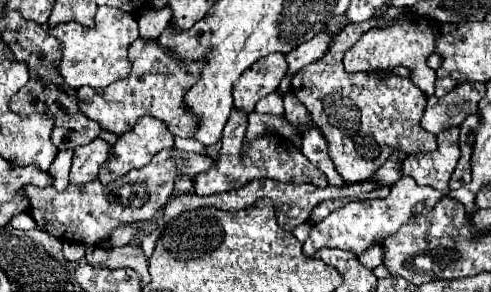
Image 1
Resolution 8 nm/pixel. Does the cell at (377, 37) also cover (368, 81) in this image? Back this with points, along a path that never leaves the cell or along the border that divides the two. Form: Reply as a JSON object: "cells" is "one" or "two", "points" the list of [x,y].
{"cells":"two","points":[[379,70],[375,69],[374,71],[363,71],[353,73],[346,72],[344,65]]}

